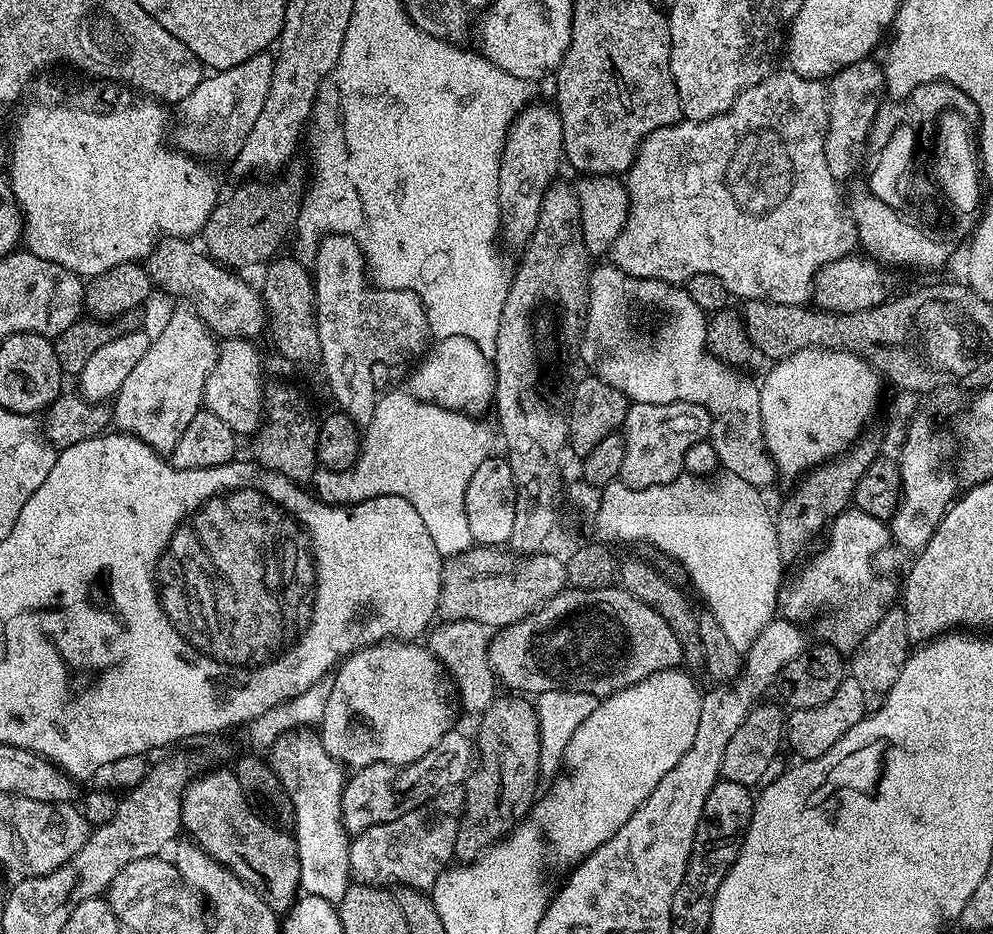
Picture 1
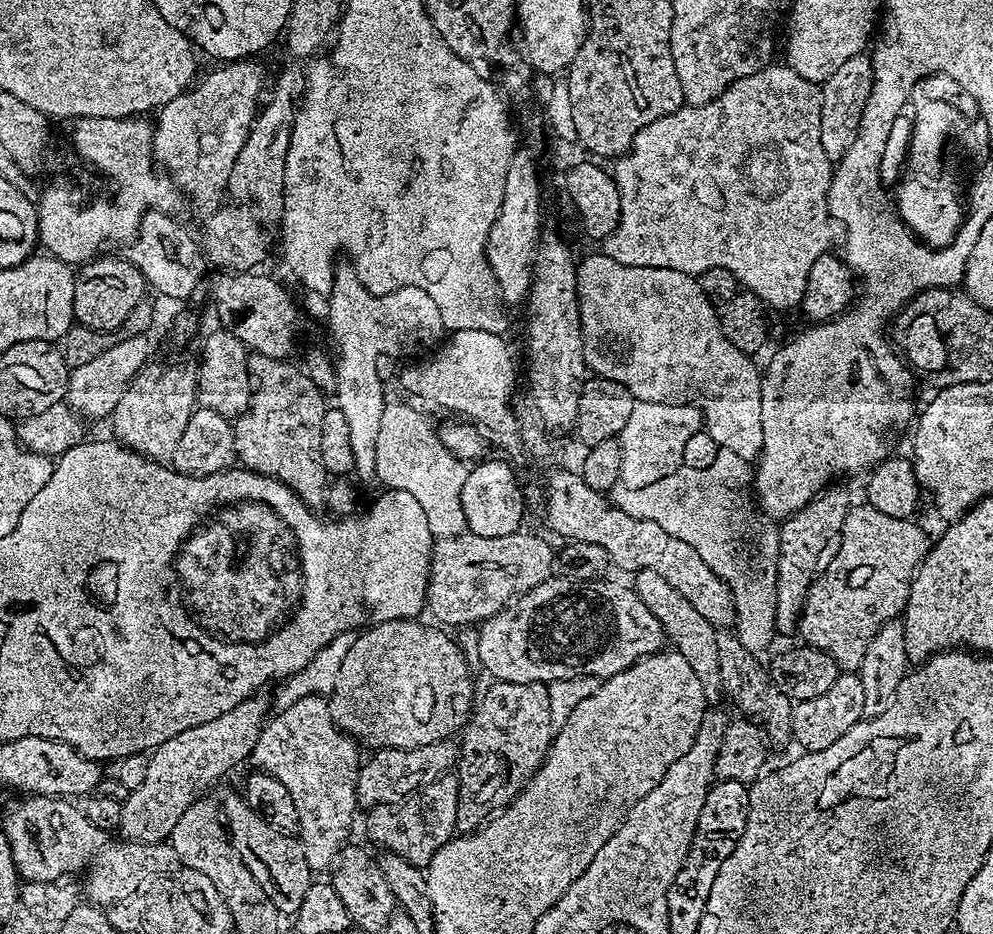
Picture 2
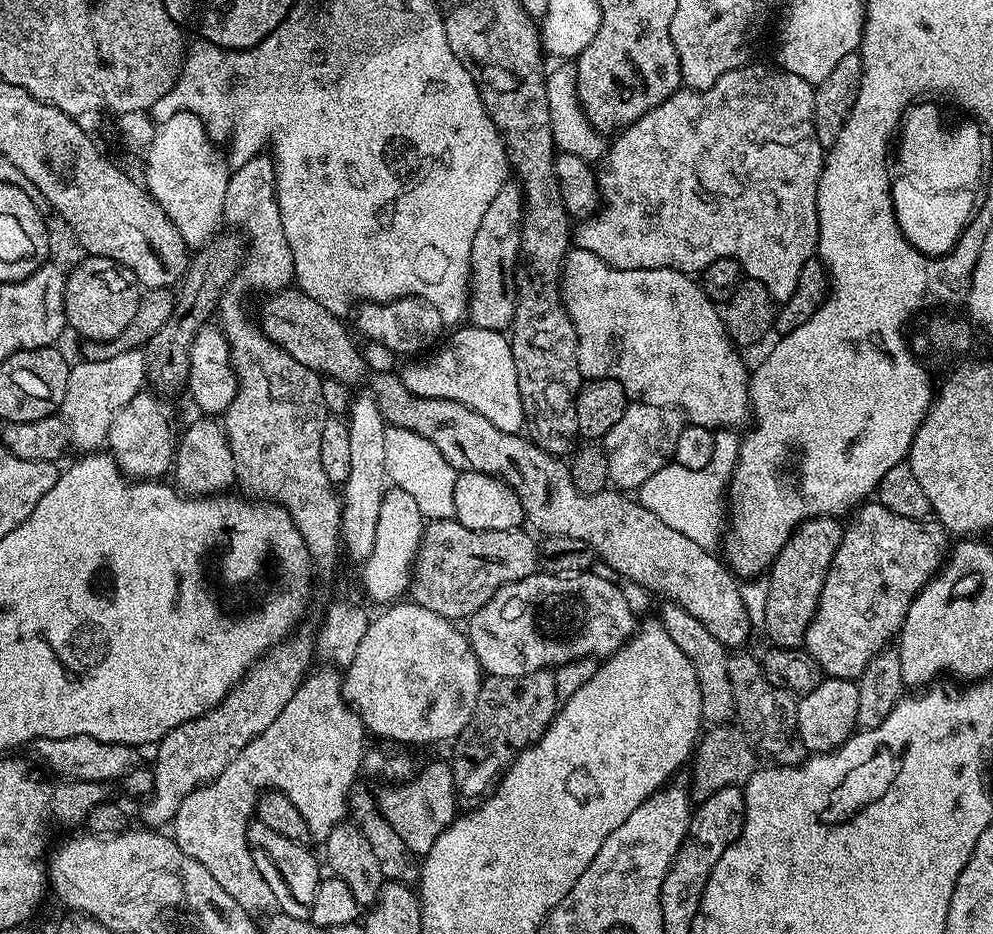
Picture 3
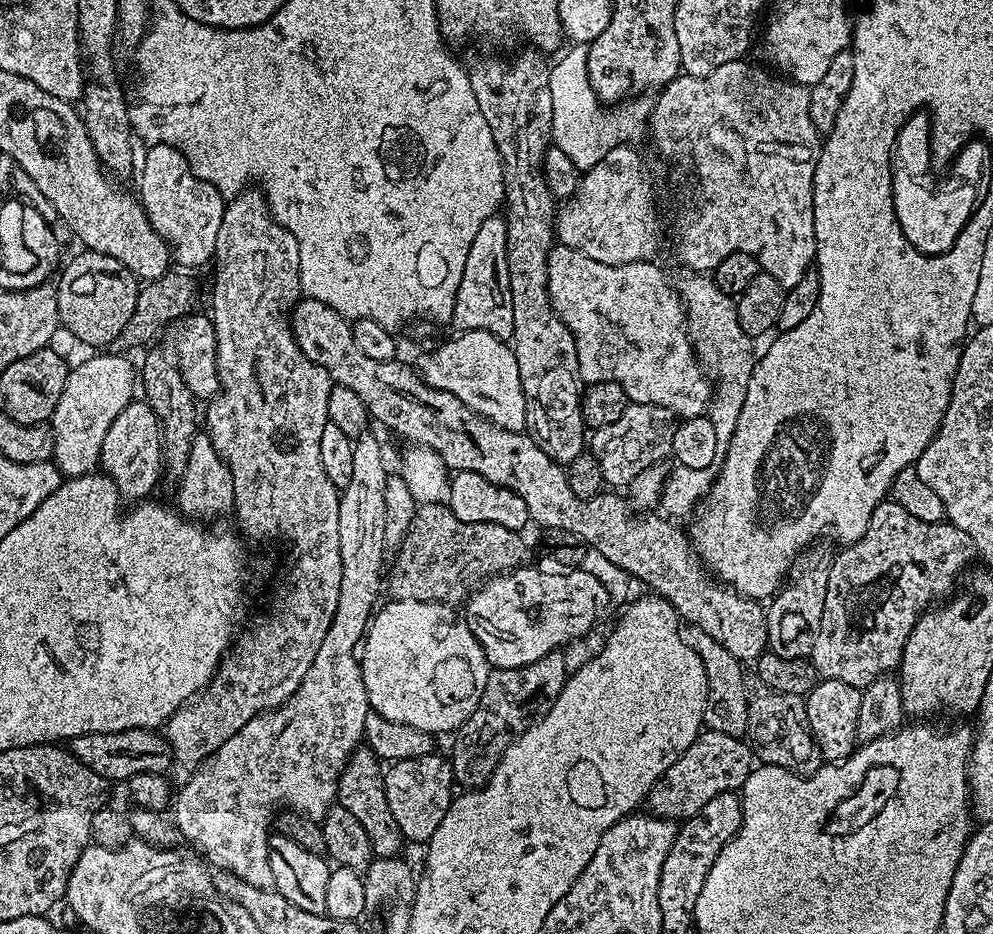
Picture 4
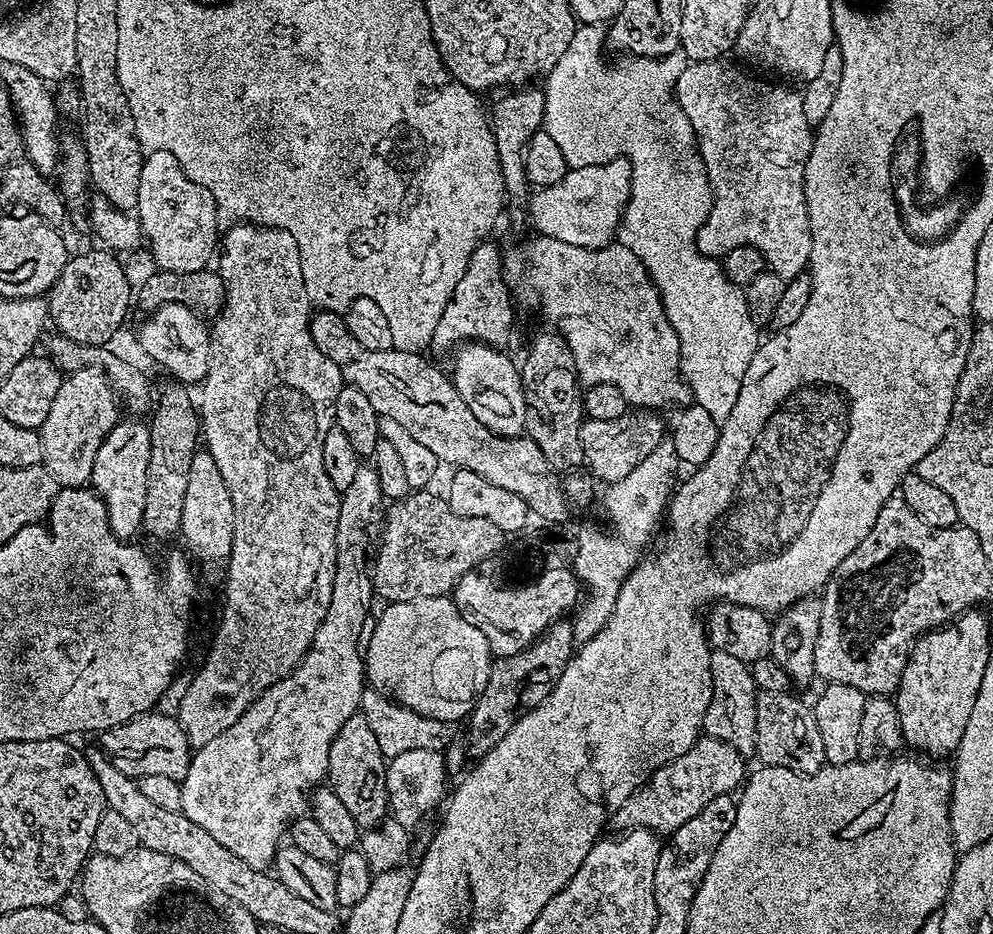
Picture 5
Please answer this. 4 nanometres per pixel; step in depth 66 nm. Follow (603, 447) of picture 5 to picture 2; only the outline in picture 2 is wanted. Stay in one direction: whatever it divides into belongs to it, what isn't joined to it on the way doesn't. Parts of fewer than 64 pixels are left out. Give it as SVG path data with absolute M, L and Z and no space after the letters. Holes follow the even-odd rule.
M637 402L619 434L622 466L620 483L626 487L647 486L672 474L684 464L686 442L702 430L702 414L692 404Z

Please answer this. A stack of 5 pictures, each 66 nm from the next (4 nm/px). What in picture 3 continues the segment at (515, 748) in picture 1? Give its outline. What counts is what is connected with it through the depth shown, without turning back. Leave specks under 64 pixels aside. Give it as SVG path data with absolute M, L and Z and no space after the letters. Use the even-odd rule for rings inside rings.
M541 670L539 672L531 672L528 676L488 676L480 685L480 693L478 694L478 702L472 711L470 722L460 732L459 736L455 737L454 745L456 749L452 752L450 763L452 765L452 773L454 774L454 782L456 783L456 790L461 801L476 800L472 802L480 802L485 799L495 789L496 785L500 783L501 775L507 772L508 768L516 760L524 749L536 743L537 740L543 736L544 731L552 724L552 719L556 716L558 711L558 697L556 695L556 678L551 671Z

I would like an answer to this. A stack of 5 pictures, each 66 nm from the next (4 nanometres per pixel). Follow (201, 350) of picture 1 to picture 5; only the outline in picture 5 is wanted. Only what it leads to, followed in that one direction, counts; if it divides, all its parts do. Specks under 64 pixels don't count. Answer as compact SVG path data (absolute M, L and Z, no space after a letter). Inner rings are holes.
M121 419L106 434L94 458L90 481L96 495L102 498L110 522L110 530L117 539L128 542L142 528L142 510L146 510L146 470L150 467L150 427L143 419Z

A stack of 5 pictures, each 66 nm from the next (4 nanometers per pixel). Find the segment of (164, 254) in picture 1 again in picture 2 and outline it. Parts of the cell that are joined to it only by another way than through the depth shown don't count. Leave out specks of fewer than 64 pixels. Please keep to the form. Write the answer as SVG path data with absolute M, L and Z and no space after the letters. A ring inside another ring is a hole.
M149 210L140 219L134 239L127 245L126 259L140 271L145 285L172 300L188 300L204 280L206 261L201 245L176 221L175 215ZM253 270L217 275L217 280L212 284L212 296L216 299L216 312L220 315L219 327L241 340L249 353L275 360L288 360L296 348L300 308L278 281L260 274Z

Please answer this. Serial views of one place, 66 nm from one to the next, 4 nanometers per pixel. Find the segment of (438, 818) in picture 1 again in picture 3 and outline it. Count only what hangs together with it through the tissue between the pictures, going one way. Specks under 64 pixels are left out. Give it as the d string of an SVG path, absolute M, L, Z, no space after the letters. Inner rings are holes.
M436 760L419 772L420 769L411 778L393 783L378 796L381 814L394 830L394 834L398 834L402 842L406 842L408 851L412 854L428 852L438 836L452 825L458 815L458 793L451 763L444 761L443 764Z

